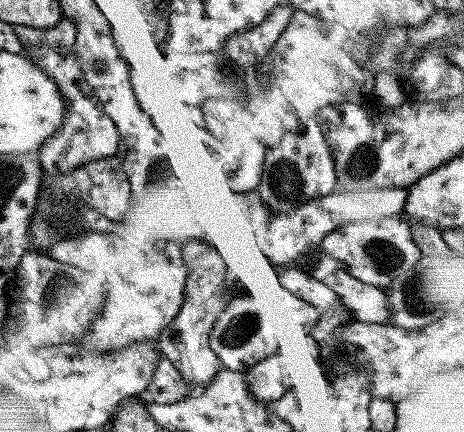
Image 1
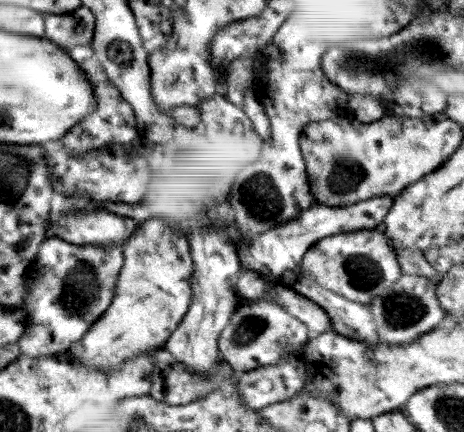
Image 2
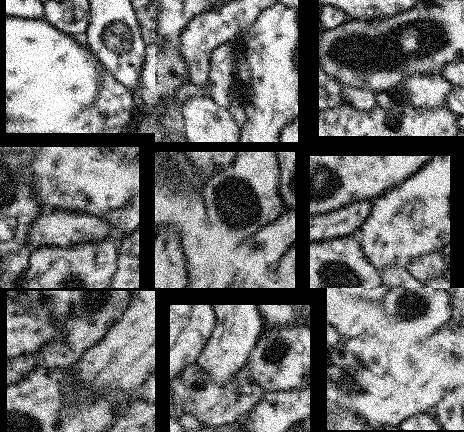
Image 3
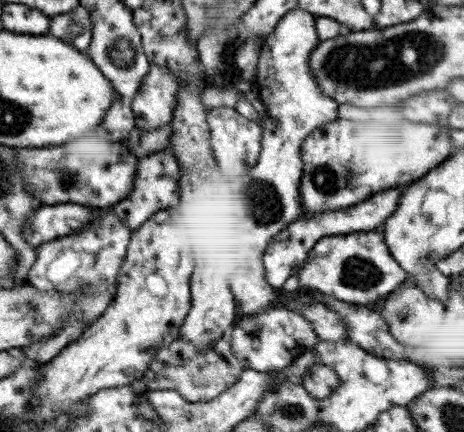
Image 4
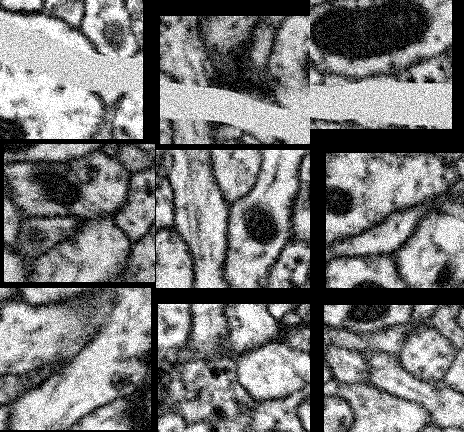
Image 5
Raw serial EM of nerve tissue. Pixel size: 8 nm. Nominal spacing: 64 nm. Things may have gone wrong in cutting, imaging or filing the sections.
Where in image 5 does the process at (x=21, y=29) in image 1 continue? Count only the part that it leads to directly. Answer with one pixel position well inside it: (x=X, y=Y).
(x=66, y=3)

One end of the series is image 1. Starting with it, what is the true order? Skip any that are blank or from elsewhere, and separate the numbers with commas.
1, 2, 3, 4, 5

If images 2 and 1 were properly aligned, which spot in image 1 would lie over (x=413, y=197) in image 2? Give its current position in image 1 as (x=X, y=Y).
(x=428, y=186)

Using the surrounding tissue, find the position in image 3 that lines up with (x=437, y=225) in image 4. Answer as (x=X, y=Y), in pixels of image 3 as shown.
(x=414, y=232)

